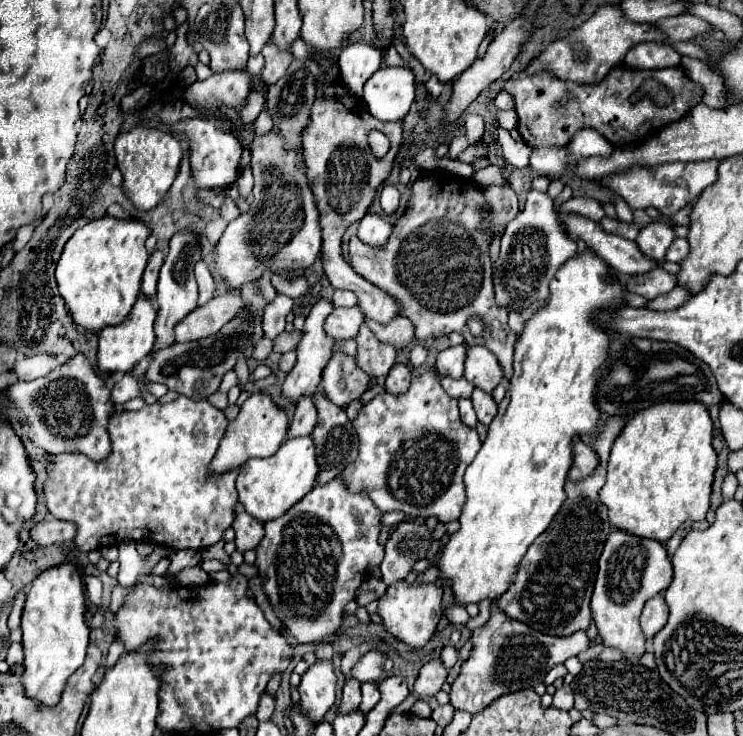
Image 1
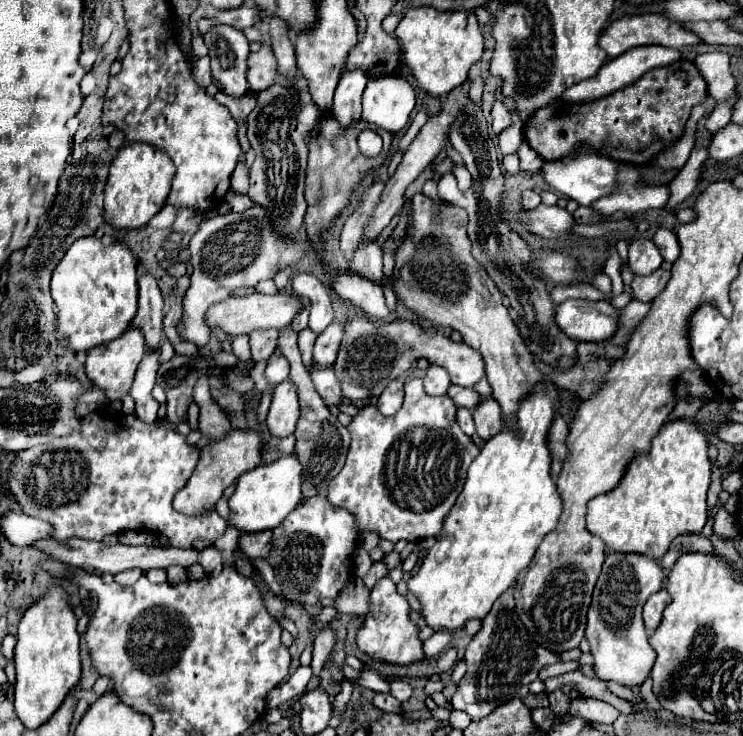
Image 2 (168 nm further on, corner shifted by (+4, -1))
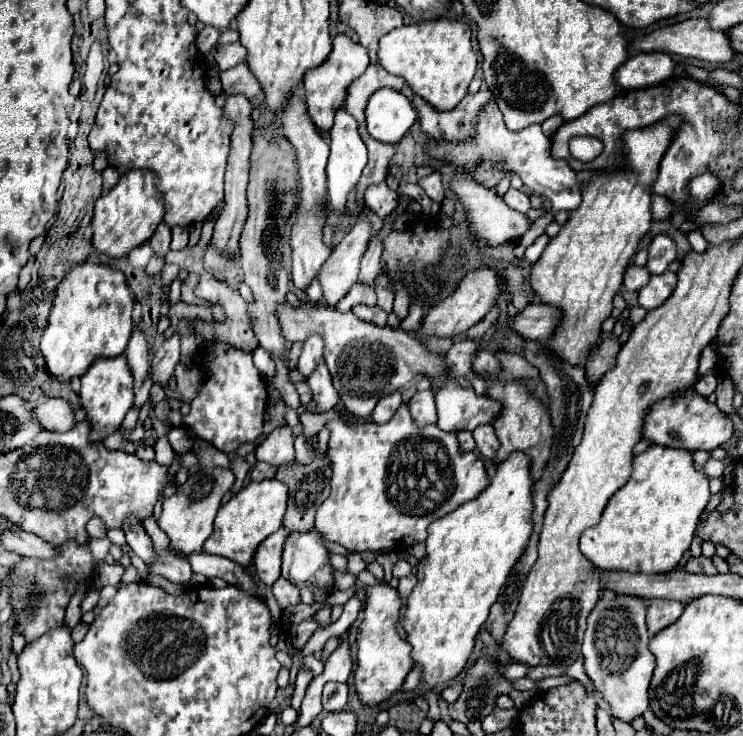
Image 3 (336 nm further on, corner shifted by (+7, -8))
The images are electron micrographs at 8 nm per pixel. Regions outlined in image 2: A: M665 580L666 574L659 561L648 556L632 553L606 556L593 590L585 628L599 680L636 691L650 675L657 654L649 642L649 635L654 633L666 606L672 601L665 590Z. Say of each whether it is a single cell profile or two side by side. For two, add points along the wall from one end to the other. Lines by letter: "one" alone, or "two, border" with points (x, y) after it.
A: two, border (663, 586), (653, 593), (642, 606), (642, 620), (648, 635)

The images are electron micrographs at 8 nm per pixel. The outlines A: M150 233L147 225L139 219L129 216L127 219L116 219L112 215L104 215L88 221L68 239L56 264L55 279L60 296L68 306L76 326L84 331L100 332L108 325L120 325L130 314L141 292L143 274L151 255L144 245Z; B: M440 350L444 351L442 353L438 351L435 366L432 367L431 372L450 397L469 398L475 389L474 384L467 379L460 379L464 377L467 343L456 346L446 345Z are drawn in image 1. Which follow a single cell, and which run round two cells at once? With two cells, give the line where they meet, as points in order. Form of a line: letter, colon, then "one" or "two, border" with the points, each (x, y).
A: one
B: two, border (435, 365), (435, 368), (442, 375), (459, 379)

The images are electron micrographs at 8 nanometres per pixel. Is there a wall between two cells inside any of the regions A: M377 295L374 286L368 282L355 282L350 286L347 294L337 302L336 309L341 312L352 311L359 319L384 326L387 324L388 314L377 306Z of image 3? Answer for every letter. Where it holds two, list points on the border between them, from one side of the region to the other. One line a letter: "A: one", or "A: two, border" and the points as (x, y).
A: two, border (376, 304), (355, 304), (351, 308), (352, 310)

